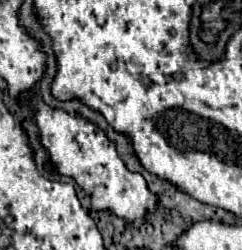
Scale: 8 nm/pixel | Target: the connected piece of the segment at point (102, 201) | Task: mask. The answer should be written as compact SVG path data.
M36 98L34 102L34 120L40 126L40 140L48 148L56 170L64 176L74 178L90 194L94 210L112 210L116 216L140 224L142 214L154 210L156 206L156 196L152 196L152 192L148 190L146 180L140 174L126 170L112 142L104 136L100 128L86 120L74 118L64 110L52 110L40 98Z

